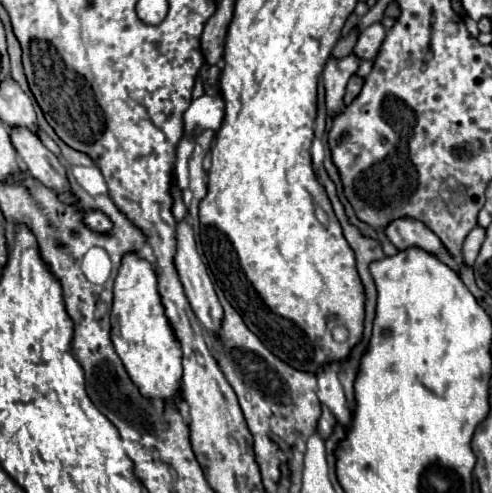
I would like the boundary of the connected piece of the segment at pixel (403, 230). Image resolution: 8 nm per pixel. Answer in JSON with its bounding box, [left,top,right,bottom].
[385,218,461,276]

